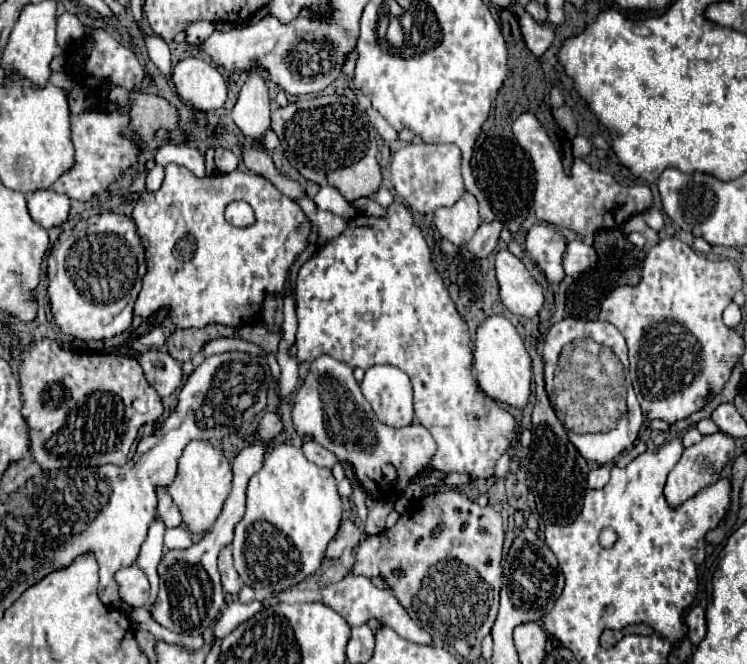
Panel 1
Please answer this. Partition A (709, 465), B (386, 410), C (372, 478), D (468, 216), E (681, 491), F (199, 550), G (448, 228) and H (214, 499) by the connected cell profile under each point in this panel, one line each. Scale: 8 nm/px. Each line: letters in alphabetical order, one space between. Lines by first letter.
A E
B
C
D G
F
H

